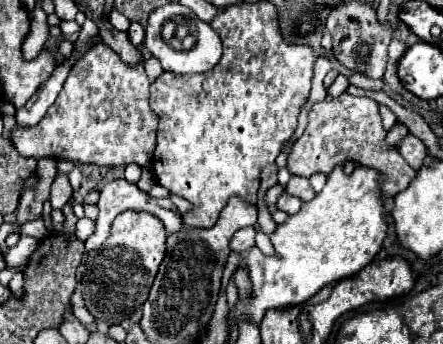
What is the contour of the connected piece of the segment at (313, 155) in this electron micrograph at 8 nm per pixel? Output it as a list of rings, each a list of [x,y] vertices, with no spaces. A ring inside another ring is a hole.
[[[348,93],[340,97],[328,97],[312,105],[308,113],[308,127],[304,135],[294,141],[286,159],[286,167],[290,175],[308,179],[314,173],[328,175],[336,165],[352,159],[376,169],[380,173],[380,187],[384,197],[394,197],[398,191],[408,187],[416,171],[410,169],[395,146],[386,143],[386,133],[388,131],[382,127],[378,103],[374,99],[352,97]]]

